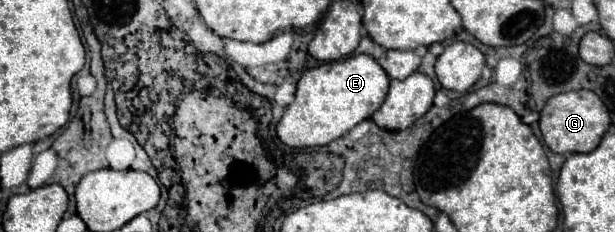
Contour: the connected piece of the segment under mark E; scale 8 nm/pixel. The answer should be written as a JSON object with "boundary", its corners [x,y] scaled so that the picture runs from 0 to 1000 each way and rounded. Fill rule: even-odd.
{"boundary":[[[576,233],[559,259],[504,293],[485,345],[481,422],[449,543],[452,595],[475,638],[530,629],[572,560],[582,526],[602,509],[621,457],[631,371],[631,319],[595,233]]]}

